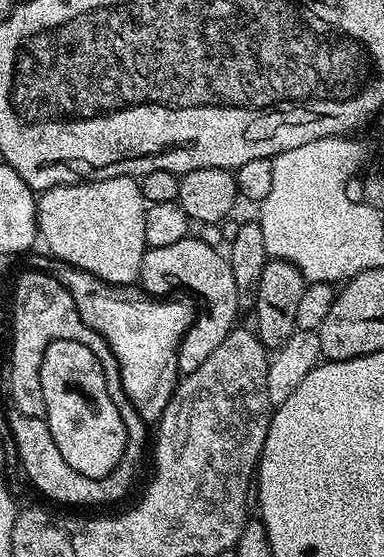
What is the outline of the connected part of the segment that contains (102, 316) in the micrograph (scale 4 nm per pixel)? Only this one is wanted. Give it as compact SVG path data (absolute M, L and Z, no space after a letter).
M64 271L60 282L76 299L78 315L91 329L98 331L116 356L120 368L120 388L123 389L134 410L143 419L145 426L155 426L162 419L170 403L180 368L178 347L180 340L194 320L194 305L188 301L123 301L106 293L82 294L81 274Z

